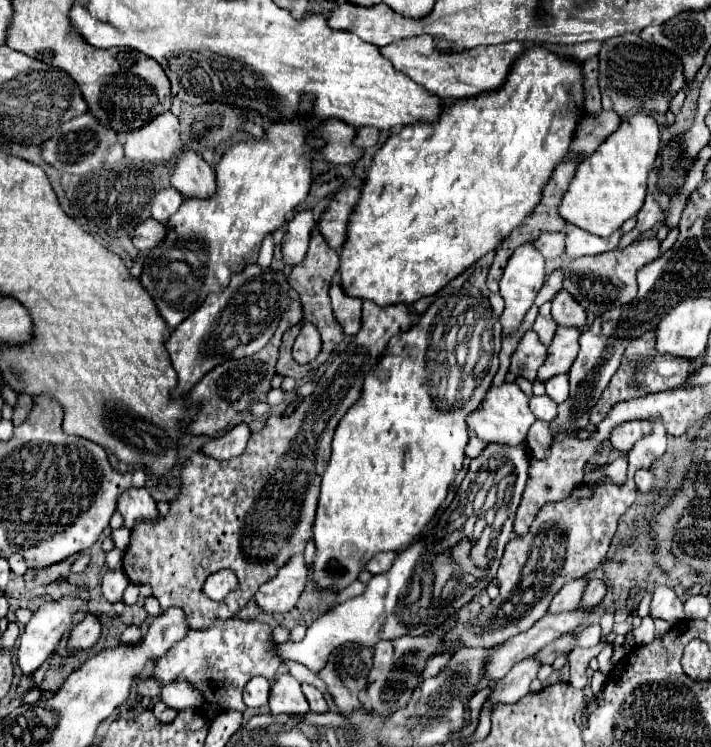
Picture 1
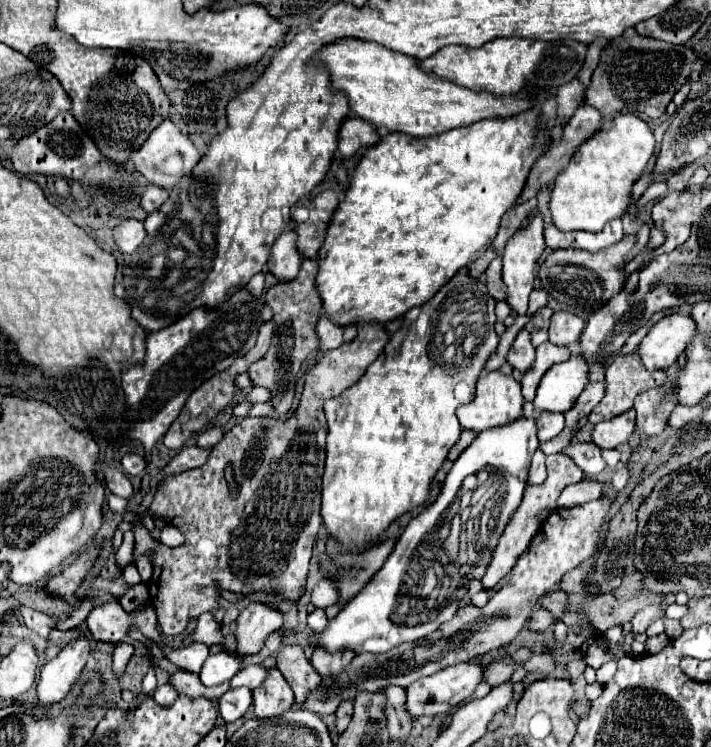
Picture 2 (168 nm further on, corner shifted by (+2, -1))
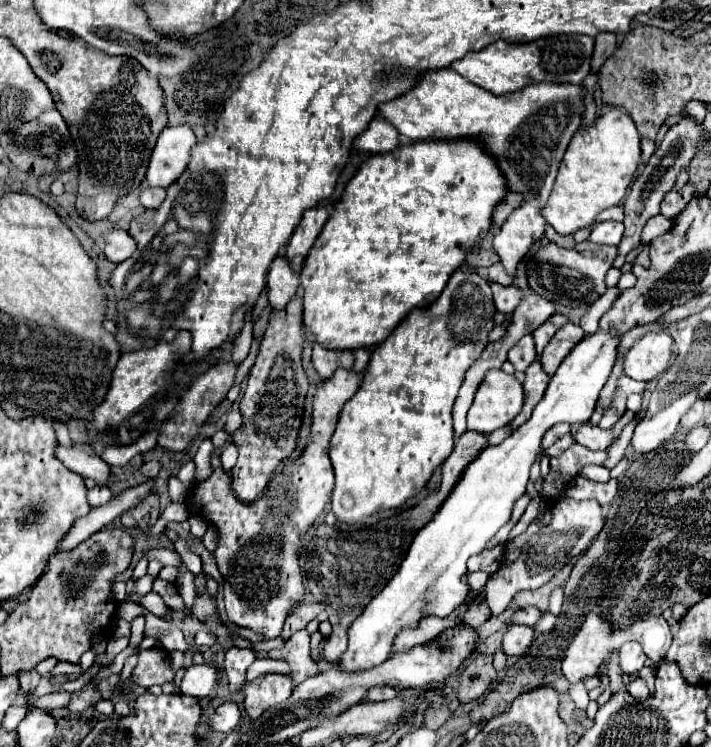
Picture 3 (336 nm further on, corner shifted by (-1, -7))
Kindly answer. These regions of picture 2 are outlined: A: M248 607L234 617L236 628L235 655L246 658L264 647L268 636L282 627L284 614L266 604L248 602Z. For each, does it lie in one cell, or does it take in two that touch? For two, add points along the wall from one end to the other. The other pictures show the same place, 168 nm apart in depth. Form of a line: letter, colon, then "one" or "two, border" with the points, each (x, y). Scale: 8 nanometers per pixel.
A: one

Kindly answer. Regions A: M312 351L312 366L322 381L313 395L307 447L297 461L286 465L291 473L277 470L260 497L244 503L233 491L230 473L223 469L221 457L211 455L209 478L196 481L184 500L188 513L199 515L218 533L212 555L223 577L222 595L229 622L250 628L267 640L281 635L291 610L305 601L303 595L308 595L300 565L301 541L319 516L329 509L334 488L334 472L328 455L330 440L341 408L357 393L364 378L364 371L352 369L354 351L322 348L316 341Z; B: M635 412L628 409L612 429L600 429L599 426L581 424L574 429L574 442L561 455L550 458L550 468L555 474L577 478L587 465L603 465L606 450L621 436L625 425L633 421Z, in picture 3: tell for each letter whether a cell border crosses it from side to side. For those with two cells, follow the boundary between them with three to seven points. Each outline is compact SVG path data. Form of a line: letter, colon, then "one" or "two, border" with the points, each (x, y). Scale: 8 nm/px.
A: two, border (351, 369), (339, 367), (330, 376), (322, 380)
B: two, border (574, 442), (583, 444), (588, 448), (605, 451)

